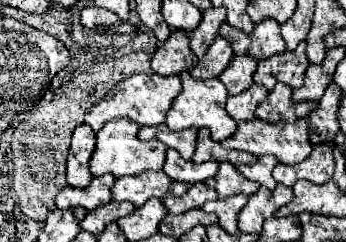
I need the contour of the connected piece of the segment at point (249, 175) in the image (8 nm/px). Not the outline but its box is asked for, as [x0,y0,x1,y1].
[237,156,277,188]

